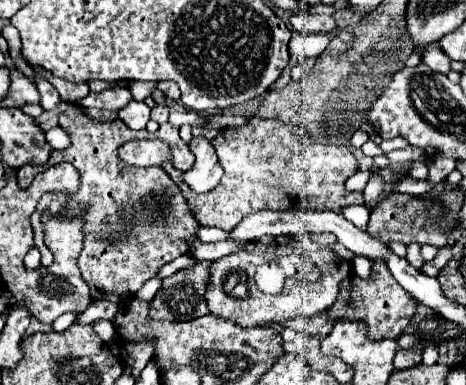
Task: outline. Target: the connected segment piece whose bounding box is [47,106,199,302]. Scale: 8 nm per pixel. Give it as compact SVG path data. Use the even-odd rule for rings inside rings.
M69 106L67 112L59 116L59 126L71 136L71 146L67 150L55 150L47 166L59 162L69 162L79 172L79 190L68 203L71 208L83 210L83 220L87 225L85 246L77 258L83 272L83 280L91 288L93 300L125 302L129 300L157 270L187 252L185 240L197 240L195 232L199 222L189 212L187 200L173 180L165 174L161 166L135 168L119 158L119 146L129 140L159 138L169 144L175 167L189 170L193 164L193 154L189 154L187 144L179 136L179 128L173 124L163 124L155 134L147 130L133 132L125 128L121 120L95 120L87 118L83 108Z

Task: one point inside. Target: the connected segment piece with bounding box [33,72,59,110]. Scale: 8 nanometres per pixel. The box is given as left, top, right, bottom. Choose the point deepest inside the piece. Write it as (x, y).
(49, 96)

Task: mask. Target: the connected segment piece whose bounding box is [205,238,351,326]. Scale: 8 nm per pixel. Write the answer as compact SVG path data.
M259 238L257 242L249 242L245 250L223 256L211 264L209 270L209 286L205 290L207 308L213 316L221 316L227 320L233 320L239 326L263 326L263 324L279 324L283 320L297 318L301 314L313 316L317 312L327 310L335 300L339 292L339 282L345 278L341 268L347 268L347 276L351 274L351 262L341 260L335 252L329 254L329 250L317 250L317 264L321 268L321 278L317 280L317 286L301 286L293 288L293 292L281 292L277 296L263 294L257 290L257 284L253 282L255 268L267 260L275 258L275 238Z

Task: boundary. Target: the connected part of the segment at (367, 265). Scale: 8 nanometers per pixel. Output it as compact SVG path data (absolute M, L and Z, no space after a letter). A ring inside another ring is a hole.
M355 258L355 260L353 260L353 272L355 272L359 278L367 280L367 276L369 276L369 272L371 272L371 262L369 262L369 258Z

